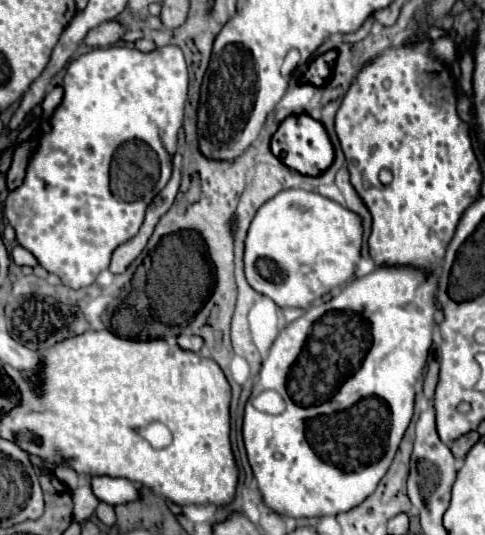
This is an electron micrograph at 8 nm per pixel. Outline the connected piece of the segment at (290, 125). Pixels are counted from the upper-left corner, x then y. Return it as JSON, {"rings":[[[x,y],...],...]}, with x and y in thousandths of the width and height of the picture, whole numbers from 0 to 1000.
{"rings":[[[614,213],[614,217],[594,217],[561,254],[561,284],[569,295],[577,295],[590,310],[614,318],[619,325],[631,329],[660,329],[689,299],[689,277],[680,269],[680,258],[668,243],[668,236],[639,221],[635,213]]]}

